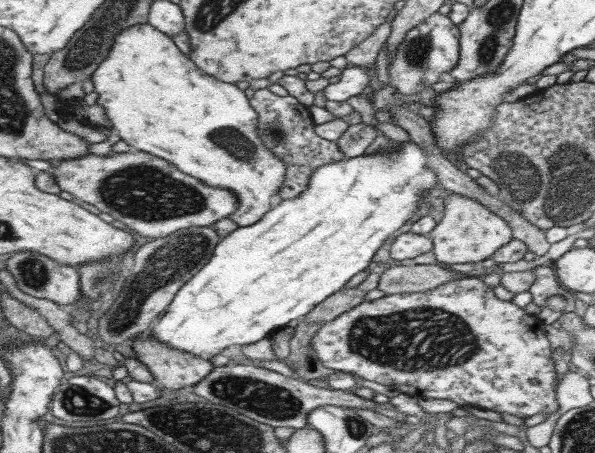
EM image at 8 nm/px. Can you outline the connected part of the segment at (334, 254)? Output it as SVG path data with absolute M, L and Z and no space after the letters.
M414 141L399 143L390 153L347 157L320 165L309 184L295 198L282 200L258 223L239 227L215 246L213 255L181 286L163 318L149 329L151 336L173 348L210 360L229 345L245 345L270 337L276 330L294 324L327 296L367 268L385 239L397 232L421 207L423 197L437 185L437 175L428 169L428 151Z

